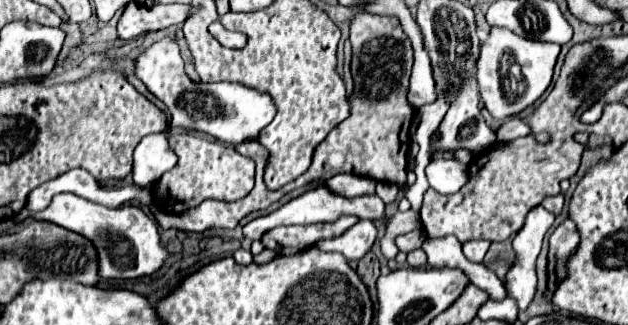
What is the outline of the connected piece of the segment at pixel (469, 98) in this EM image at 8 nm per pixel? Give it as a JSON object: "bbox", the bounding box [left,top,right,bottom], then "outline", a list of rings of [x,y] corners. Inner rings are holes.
{"bbox":[431,77,497,153],"outline":[[[469,77],[463,81],[461,89],[457,91],[449,113],[443,117],[439,129],[431,135],[431,153],[435,151],[451,151],[455,153],[457,149],[467,149],[467,151],[477,151],[477,147],[485,147],[497,141],[497,135],[485,125],[485,119],[479,111],[479,89],[477,81],[469,81]]]}

